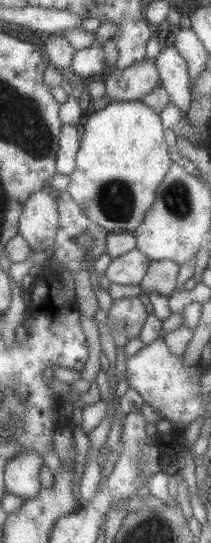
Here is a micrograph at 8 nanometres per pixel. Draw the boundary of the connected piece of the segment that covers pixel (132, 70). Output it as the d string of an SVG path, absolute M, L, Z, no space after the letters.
M145 57L140 61L122 70L110 69L103 75L105 82L105 95L111 102L133 102L139 101L150 91L160 85L159 74L156 66L157 58Z

